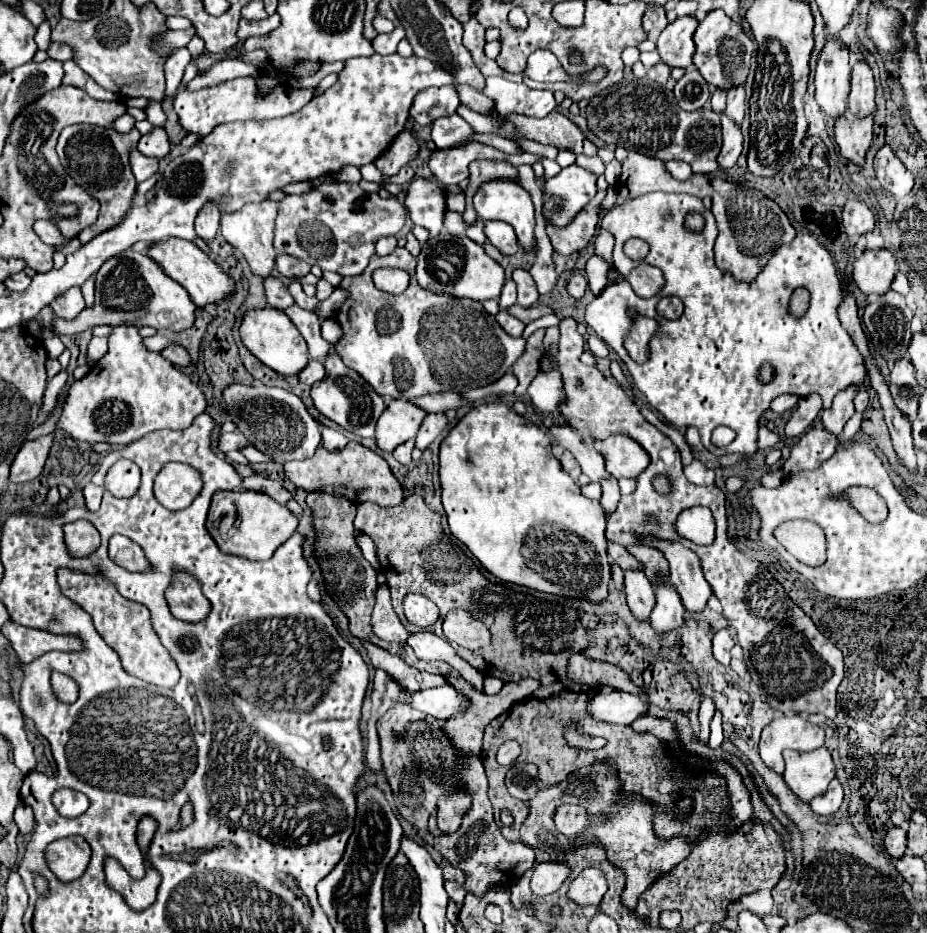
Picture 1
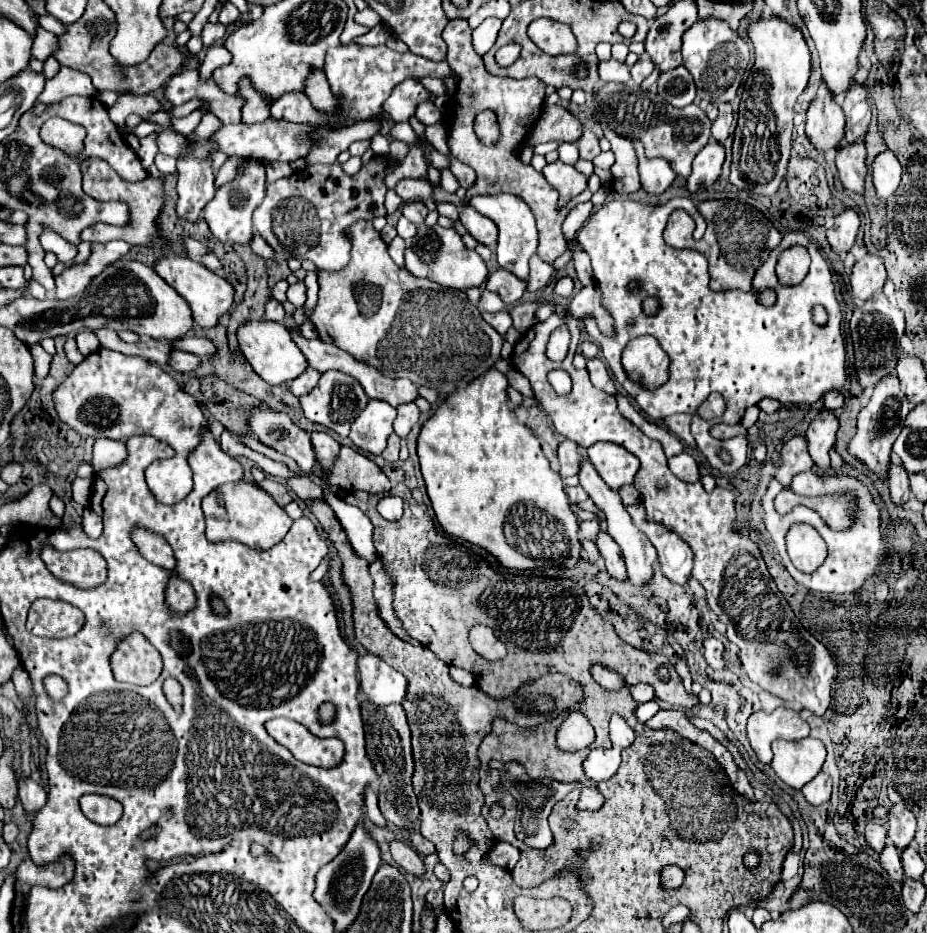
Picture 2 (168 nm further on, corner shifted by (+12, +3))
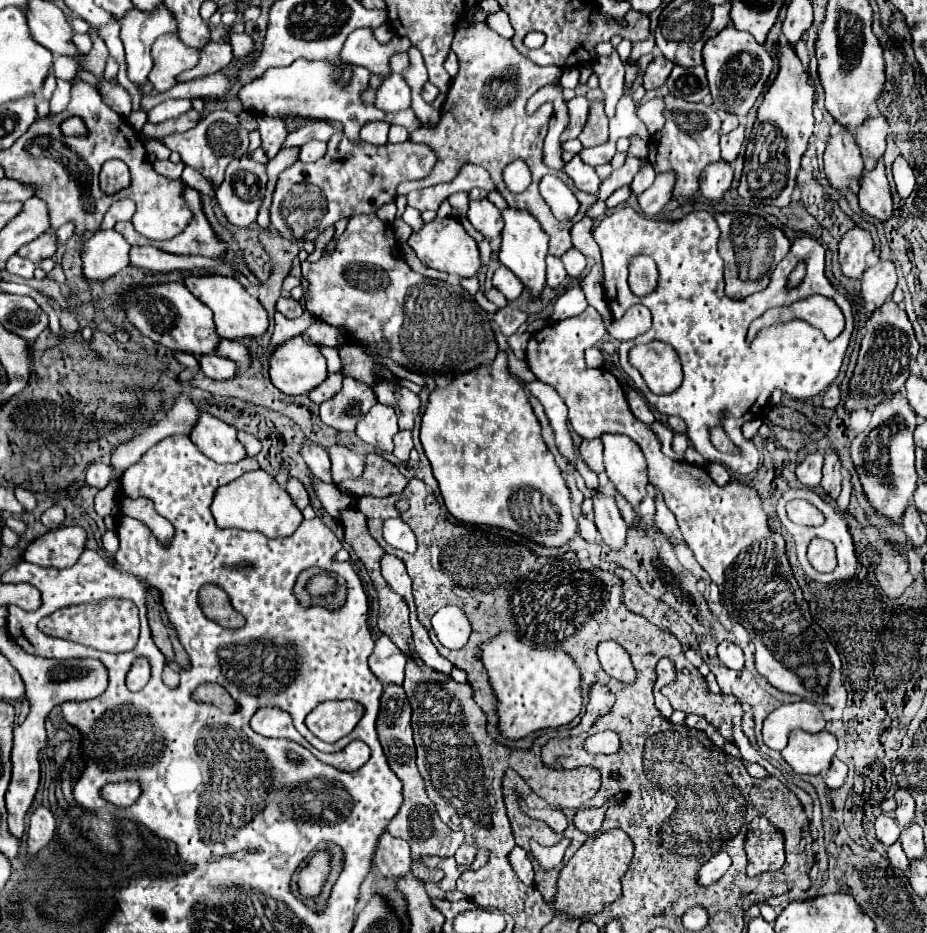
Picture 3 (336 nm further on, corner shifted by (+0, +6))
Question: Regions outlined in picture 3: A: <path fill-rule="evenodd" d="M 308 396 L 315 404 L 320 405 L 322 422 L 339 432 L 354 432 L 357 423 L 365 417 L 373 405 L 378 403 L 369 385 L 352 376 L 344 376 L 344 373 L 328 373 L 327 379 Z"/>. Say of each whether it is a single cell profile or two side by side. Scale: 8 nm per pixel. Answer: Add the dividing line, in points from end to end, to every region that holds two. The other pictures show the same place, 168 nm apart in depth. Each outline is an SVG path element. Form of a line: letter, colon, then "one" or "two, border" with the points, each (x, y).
A: two, border (344, 376), (340, 389), (320, 405)

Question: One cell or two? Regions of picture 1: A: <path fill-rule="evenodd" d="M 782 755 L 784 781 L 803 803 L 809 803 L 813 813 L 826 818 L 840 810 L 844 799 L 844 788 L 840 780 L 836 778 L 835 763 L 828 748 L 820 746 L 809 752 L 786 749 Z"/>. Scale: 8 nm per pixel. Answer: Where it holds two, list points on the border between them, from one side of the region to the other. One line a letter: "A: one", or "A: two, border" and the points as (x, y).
A: two, border (835, 778), (828, 784), (826, 790), (816, 796), (810, 803)

